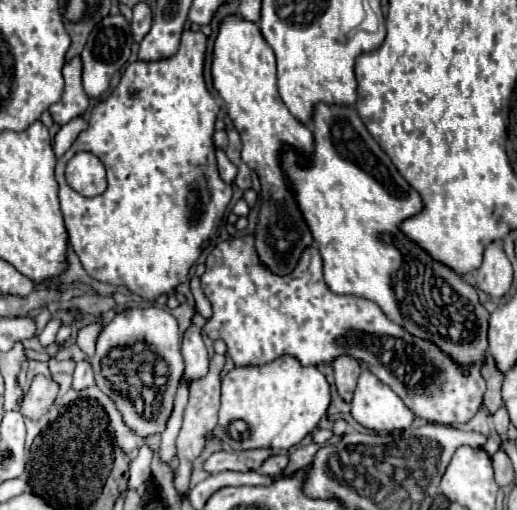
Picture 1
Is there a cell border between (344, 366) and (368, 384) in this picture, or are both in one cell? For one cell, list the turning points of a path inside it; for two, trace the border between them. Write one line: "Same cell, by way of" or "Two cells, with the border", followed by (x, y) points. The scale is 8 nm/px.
Two cells, with the border (350, 402), (353, 400), (353, 395), (357, 386), (357, 381), (359, 380), (359, 377), (362, 373), (362, 368)

